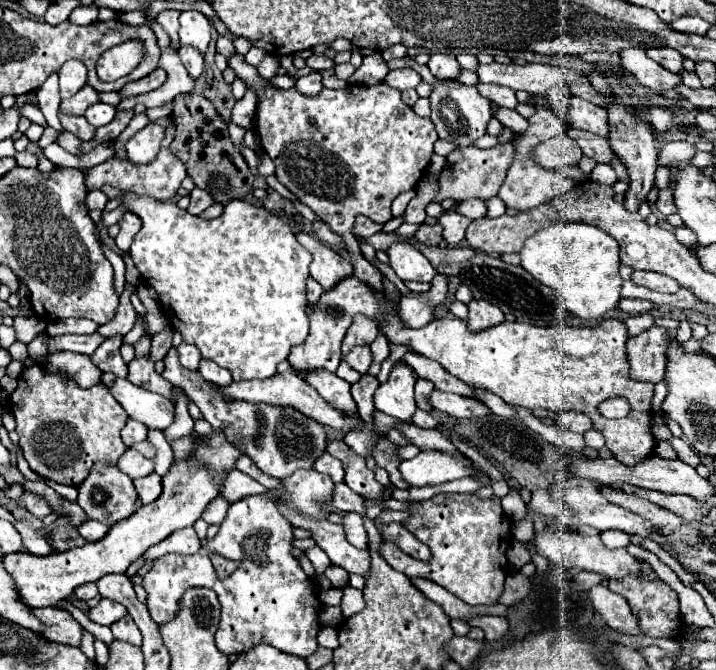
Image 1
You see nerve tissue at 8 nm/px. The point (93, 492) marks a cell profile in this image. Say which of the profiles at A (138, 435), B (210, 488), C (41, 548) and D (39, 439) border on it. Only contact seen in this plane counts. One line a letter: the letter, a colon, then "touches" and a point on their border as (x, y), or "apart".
A: apart
B: touches (123, 518)
C: apart
D: touches (94, 465)

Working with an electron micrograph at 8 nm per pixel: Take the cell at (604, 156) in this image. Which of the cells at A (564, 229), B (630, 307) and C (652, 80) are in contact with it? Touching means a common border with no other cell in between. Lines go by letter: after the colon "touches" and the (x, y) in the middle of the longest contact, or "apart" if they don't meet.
A: apart
B: apart
C: apart

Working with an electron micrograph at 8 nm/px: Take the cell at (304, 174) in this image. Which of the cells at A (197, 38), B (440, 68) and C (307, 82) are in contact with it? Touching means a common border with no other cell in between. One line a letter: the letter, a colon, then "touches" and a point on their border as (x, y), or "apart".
A: apart
B: apart
C: touches (307, 95)

